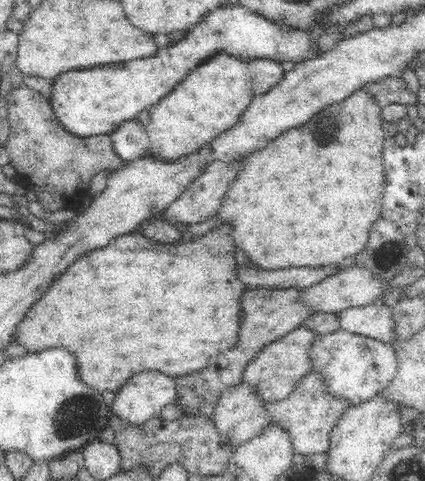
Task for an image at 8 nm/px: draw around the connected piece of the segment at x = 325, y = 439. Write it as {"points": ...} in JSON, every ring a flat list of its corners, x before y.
{"points":[[318,371,308,373,288,397,269,402,272,423,280,423,290,430,295,452,304,456,330,451,334,426,341,420,342,414,352,406,350,398,329,390,325,374]]}

